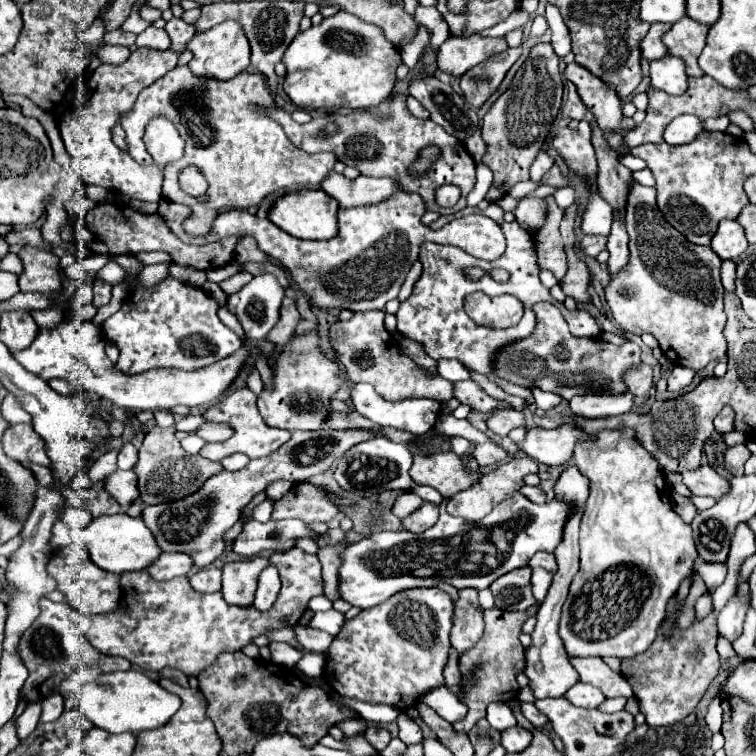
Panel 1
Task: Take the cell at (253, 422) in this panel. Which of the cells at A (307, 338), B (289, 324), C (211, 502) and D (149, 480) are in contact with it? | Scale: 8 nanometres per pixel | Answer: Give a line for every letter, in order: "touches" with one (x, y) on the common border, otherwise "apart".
A: touches (266, 422)
B: apart
C: touches (275, 451)
D: touches (208, 459)

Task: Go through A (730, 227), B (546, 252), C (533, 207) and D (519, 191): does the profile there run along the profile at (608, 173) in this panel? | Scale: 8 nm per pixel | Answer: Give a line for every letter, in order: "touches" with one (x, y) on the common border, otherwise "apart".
A: apart
B: apart
C: apart
D: apart

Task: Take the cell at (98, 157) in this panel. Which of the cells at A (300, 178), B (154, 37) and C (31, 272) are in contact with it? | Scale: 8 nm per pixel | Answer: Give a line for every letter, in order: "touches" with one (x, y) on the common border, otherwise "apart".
A: touches (143, 89)
B: touches (152, 48)
C: apart

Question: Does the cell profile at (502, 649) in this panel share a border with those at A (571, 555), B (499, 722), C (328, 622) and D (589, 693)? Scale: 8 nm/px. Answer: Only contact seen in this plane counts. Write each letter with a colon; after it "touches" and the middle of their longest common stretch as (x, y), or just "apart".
A: touches (525, 660)
B: touches (494, 702)
C: apart
D: apart

